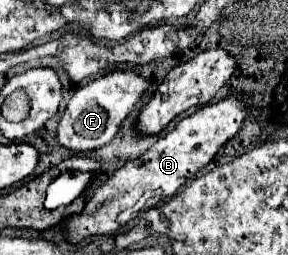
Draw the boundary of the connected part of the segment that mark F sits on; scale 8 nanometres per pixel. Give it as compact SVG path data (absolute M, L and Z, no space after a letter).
M113 71L77 89L71 101L67 103L63 117L59 119L57 125L59 145L79 153L107 145L117 135L123 119L129 115L135 103L145 95L145 91L147 91L147 81L133 71Z

